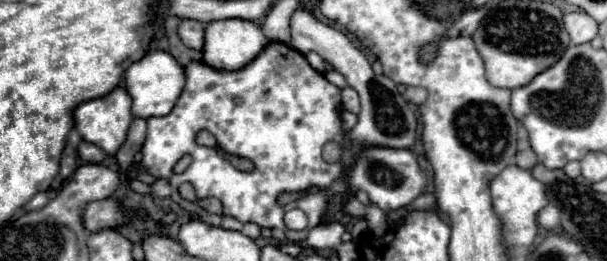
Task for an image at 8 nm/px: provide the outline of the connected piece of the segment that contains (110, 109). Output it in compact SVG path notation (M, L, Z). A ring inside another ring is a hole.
M117 86L115 90L111 90L109 94L105 94L101 98L83 102L83 104L79 104L73 110L75 130L81 134L83 140L101 146L107 154L115 154L117 148L123 144L127 128L129 128L129 124L133 120L133 116L131 116L131 102L133 100L129 98L129 92L125 88L121 88L121 86Z

